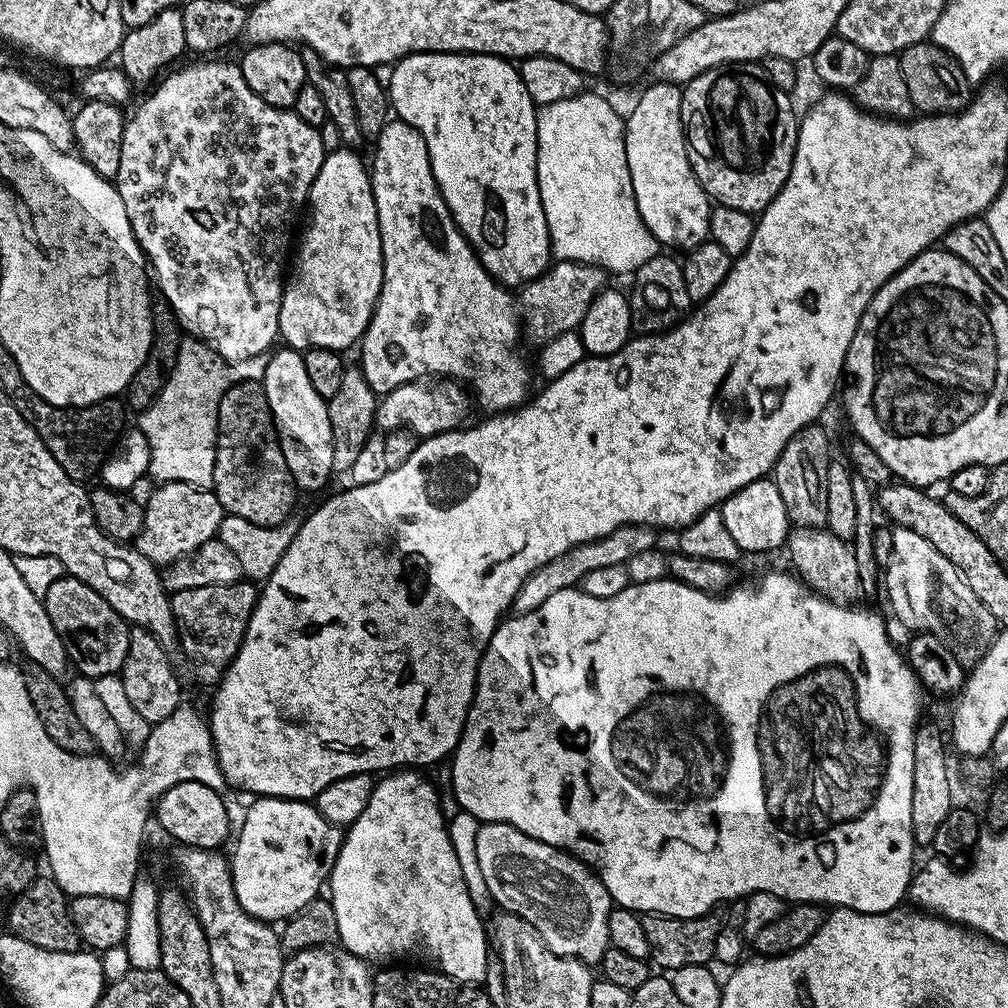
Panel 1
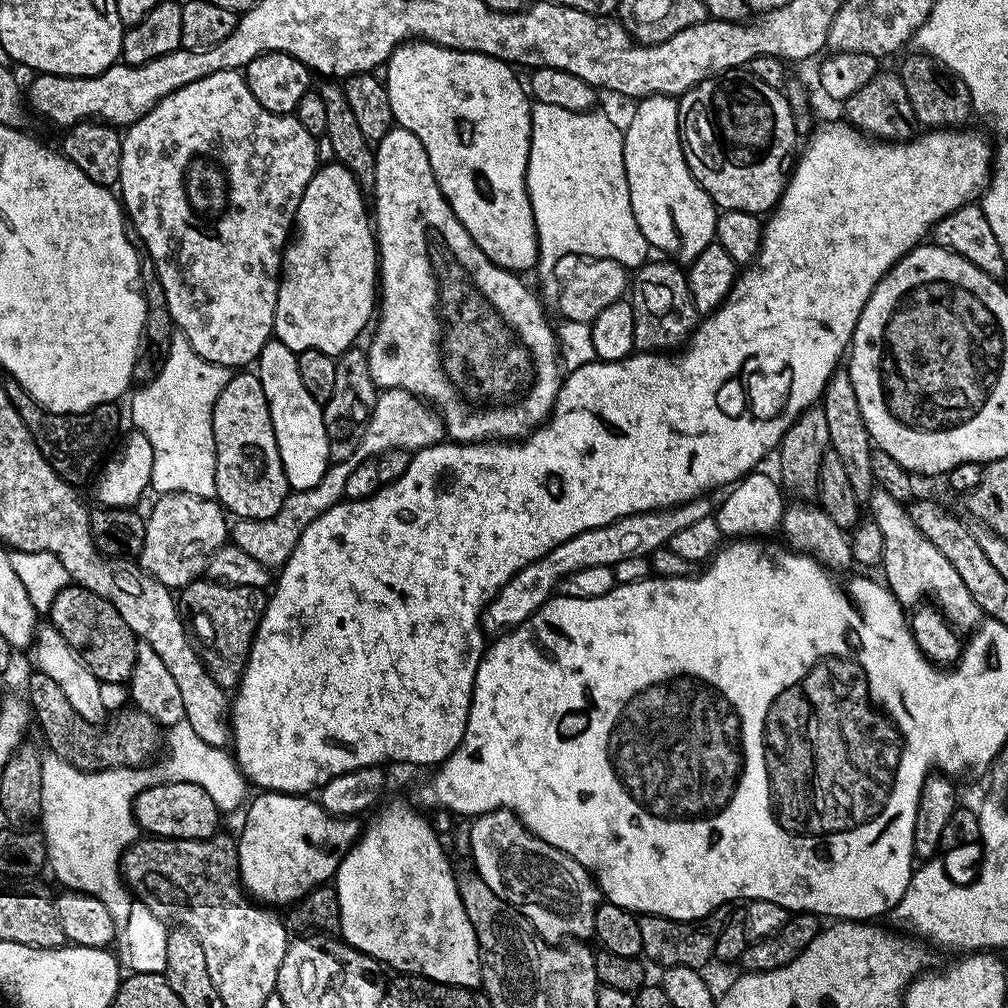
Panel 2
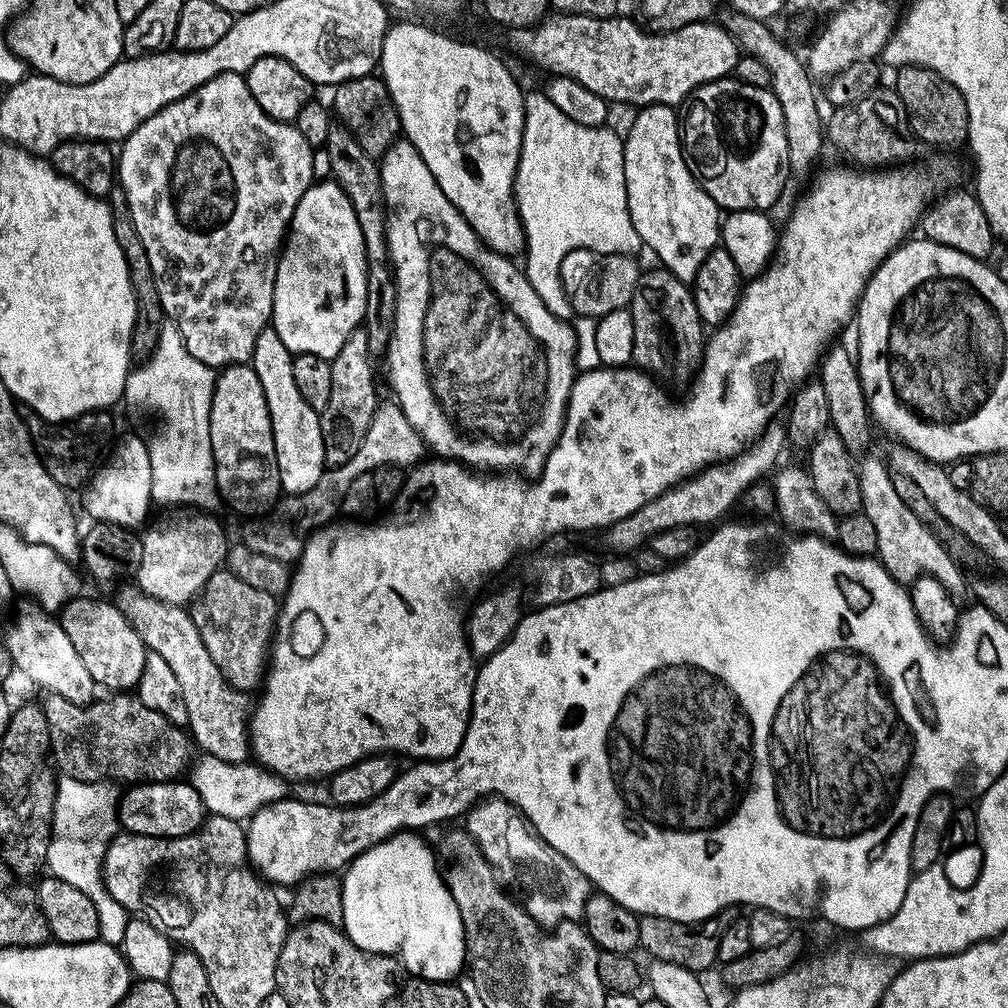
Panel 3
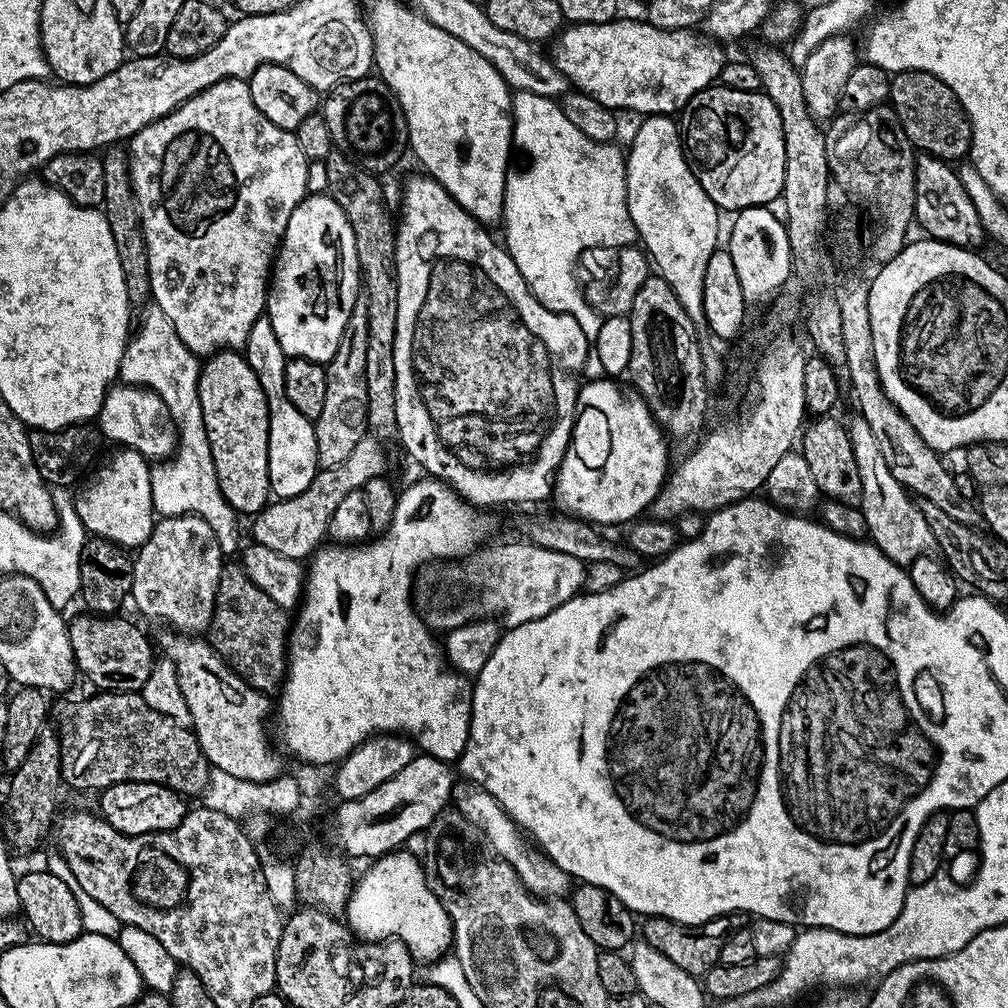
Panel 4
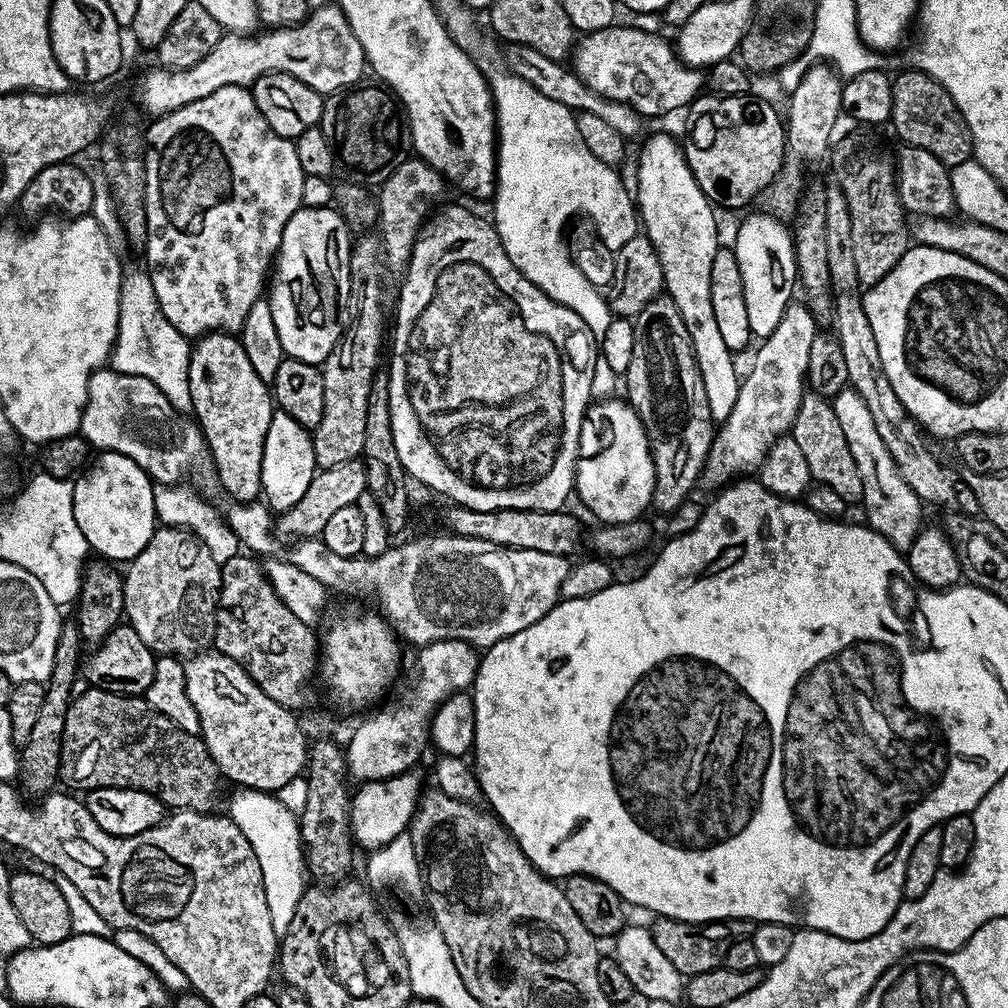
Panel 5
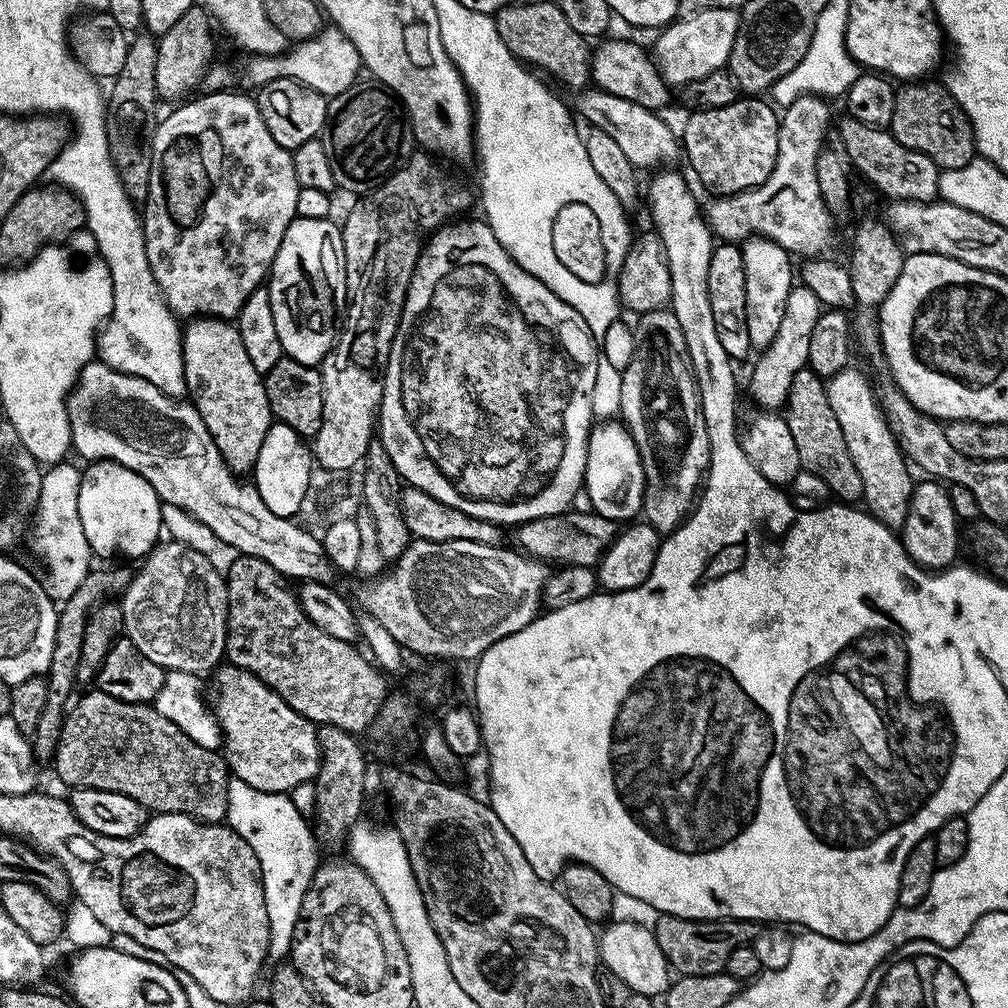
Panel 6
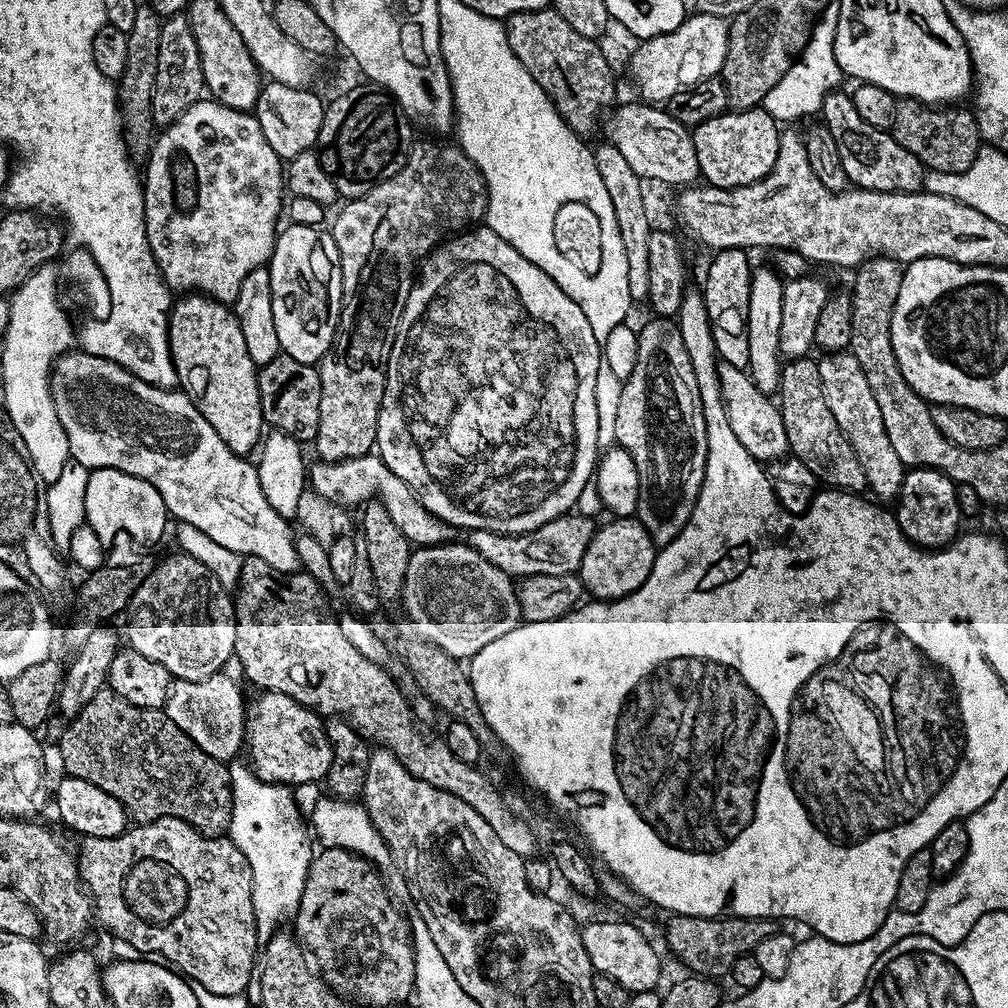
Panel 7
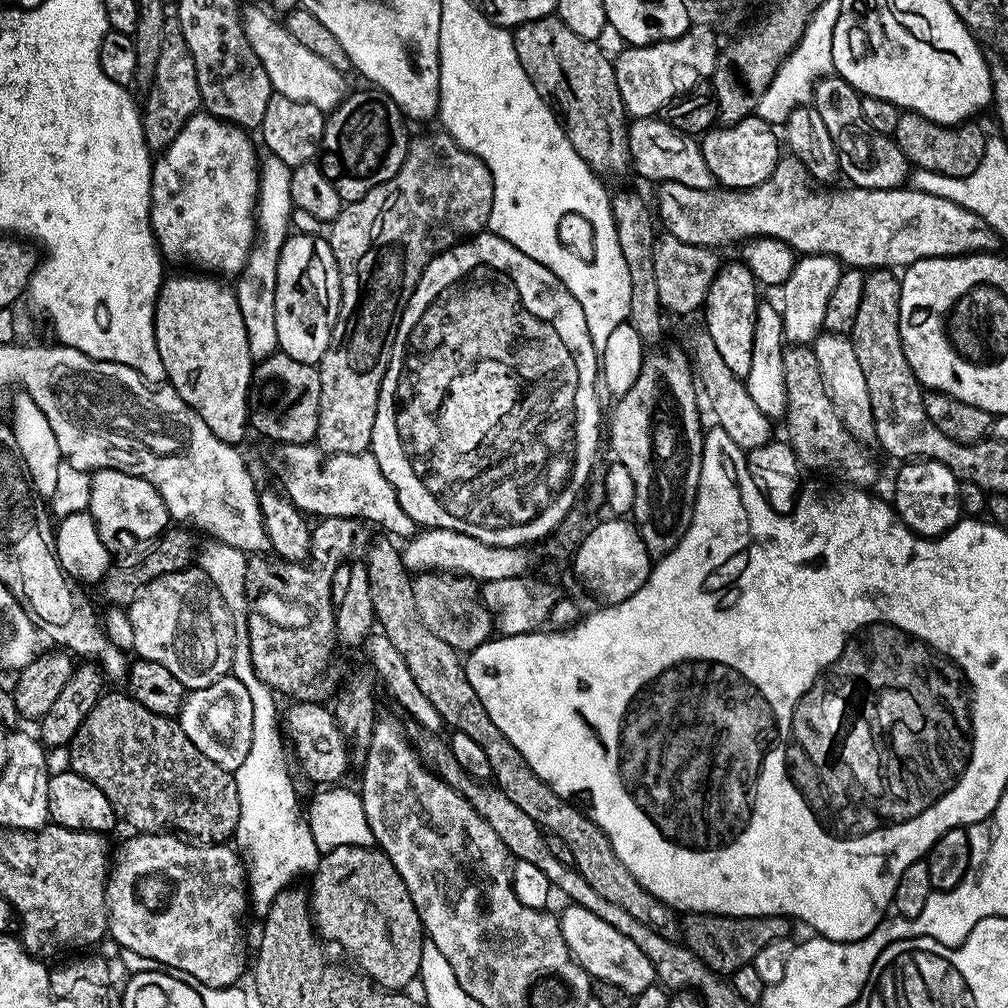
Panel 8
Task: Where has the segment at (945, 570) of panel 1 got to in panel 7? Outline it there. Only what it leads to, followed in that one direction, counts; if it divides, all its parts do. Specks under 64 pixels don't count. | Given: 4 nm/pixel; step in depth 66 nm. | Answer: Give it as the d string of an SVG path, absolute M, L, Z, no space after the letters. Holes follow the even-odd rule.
M850 350L834 352L819 361L822 378L822 394L826 394L826 406L830 406L830 414L834 414L834 422L842 430L842 434L850 442L858 462L862 462L862 470L866 474L867 491L877 501L895 501L900 494L904 481L906 465L898 458L890 438L886 438L886 425L882 423L882 413L878 411L878 402L874 393L866 383L866 374L862 374L862 366L858 366L858 358Z

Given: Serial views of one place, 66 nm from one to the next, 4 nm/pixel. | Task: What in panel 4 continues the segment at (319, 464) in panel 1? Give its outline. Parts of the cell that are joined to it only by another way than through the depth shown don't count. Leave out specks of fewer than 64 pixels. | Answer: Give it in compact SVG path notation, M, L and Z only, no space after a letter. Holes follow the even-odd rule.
M267 315L260 316L250 326L250 338L246 338L242 355L250 370L258 374L258 386L266 394L268 403L268 461L270 462L270 486L272 496L285 500L302 494L310 486L318 471L318 442L316 426L286 398L286 366L289 357L284 355L282 342L274 334Z

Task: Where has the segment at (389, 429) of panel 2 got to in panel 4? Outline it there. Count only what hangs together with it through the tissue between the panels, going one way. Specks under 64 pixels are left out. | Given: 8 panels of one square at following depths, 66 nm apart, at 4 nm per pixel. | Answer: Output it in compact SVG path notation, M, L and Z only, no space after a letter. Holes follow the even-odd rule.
M365 434L362 442L346 457L346 462L338 462L333 468L320 468L305 492L285 500L273 499L261 512L255 513L251 517L251 539L286 558L307 561L325 543L328 527L342 498L351 491L363 489L370 478L385 475L384 452L380 448L383 448L381 441Z

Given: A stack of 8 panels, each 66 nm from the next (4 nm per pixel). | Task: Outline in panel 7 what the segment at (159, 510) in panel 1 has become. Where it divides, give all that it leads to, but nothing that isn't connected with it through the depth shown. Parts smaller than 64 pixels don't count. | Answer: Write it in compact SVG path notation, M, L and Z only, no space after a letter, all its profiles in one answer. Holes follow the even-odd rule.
M175 555L161 564L157 563L132 595L131 605L126 612L126 640L131 648L138 650L138 654L146 654L146 658L166 666L176 680L205 680L217 675L223 669L220 667L233 659L236 650L236 605L229 589L223 588L218 578L214 578L214 574L210 574L210 570L206 570L198 558Z

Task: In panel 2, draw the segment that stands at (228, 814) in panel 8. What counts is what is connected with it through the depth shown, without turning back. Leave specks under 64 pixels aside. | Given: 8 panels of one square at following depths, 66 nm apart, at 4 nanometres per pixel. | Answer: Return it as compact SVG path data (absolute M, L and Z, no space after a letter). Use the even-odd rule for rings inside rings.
M36 670L28 680L28 696L26 703L31 715L40 723L40 732L48 743L47 751L51 755L62 758L62 762L70 762L83 772L105 772L108 768L138 767L147 765L162 748L162 728L155 720L139 710L124 710L119 713L116 724L104 728L100 724L91 724L70 706L66 694L62 694L58 682L50 678L50 674Z

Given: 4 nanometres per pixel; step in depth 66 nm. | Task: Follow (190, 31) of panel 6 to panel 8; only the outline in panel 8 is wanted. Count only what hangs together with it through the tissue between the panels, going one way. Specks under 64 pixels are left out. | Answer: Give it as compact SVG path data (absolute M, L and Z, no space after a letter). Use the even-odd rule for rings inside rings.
M172 18L165 19L164 22L154 87L156 92L150 93L145 100L142 100L142 119L144 140L153 153L159 154L170 146L170 142L174 142L174 138L178 138L182 126L186 126L188 119L197 115L202 108L194 58L186 46L186 38L182 38L179 24Z

